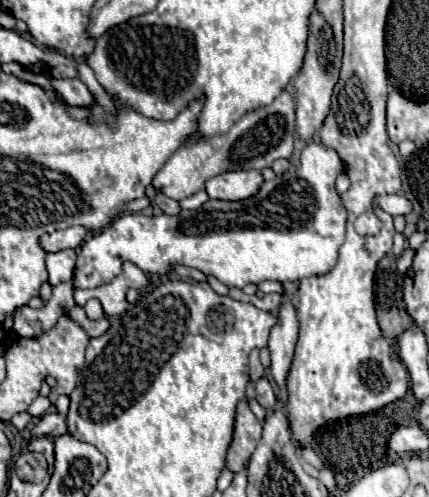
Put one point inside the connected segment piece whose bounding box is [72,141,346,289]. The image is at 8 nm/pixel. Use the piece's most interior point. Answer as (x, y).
(291, 229)

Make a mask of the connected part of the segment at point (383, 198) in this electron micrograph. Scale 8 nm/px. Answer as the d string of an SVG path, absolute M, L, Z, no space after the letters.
M376 195L372 205L384 209L390 215L406 215L412 211L412 203L404 195Z

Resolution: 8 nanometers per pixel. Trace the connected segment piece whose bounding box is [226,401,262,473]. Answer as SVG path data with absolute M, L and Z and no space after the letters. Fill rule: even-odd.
M240 401L236 407L236 419L234 419L234 433L232 433L232 443L226 451L226 465L230 471L240 471L244 467L246 459L256 449L256 443L260 439L262 423L254 417L246 401Z

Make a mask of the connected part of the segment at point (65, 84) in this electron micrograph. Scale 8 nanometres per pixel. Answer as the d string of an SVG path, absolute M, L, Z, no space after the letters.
M52 79L52 85L58 93L62 93L64 101L70 107L90 107L94 105L92 93L80 79Z

